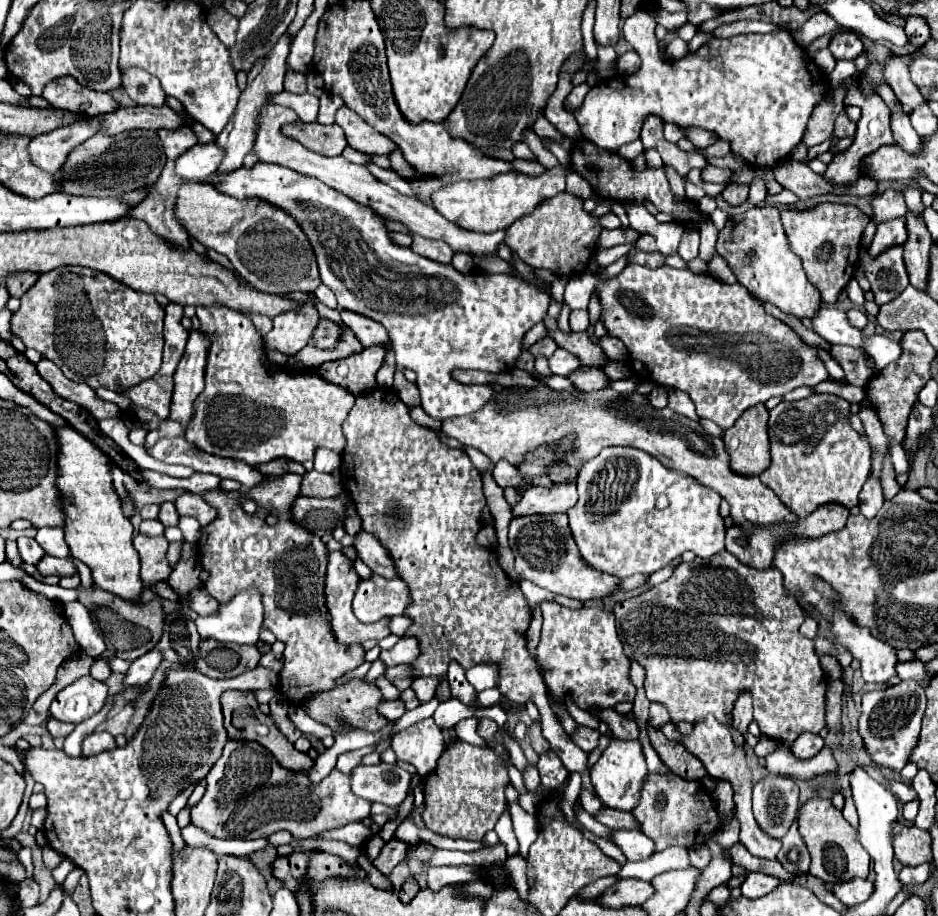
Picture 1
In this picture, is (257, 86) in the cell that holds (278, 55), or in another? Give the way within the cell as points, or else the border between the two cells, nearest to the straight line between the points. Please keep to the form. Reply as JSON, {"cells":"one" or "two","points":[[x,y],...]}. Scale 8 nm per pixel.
{"cells":"one","points":[[266,70]]}

